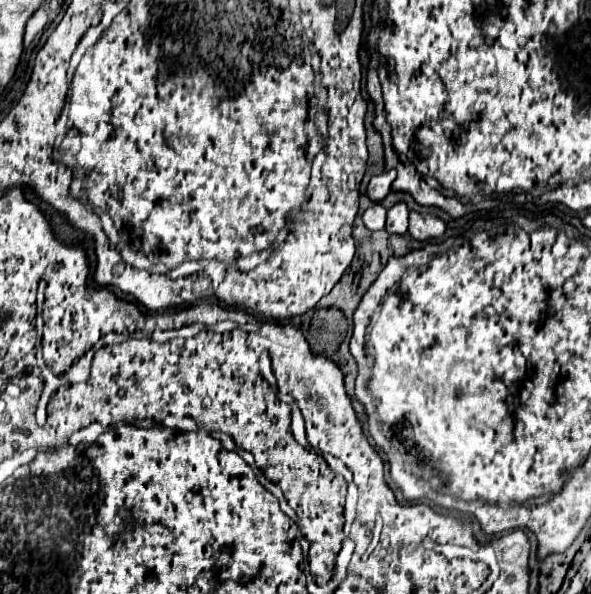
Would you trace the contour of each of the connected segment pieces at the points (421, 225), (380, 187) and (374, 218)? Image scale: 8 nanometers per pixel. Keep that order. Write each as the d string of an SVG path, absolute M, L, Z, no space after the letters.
M410 210L410 228L408 232L416 240L430 240L442 236L446 230L444 220L440 220L436 214L420 214L416 210Z
M392 168L392 170L386 170L386 172L378 174L378 176L372 176L372 180L370 180L370 184L368 184L368 196L370 196L372 200L382 200L382 198L390 192L394 178L396 178L394 168Z
M378 202L378 204L370 204L370 208L364 212L362 216L364 224L368 230L382 230L384 228L384 222L386 222L386 208Z

